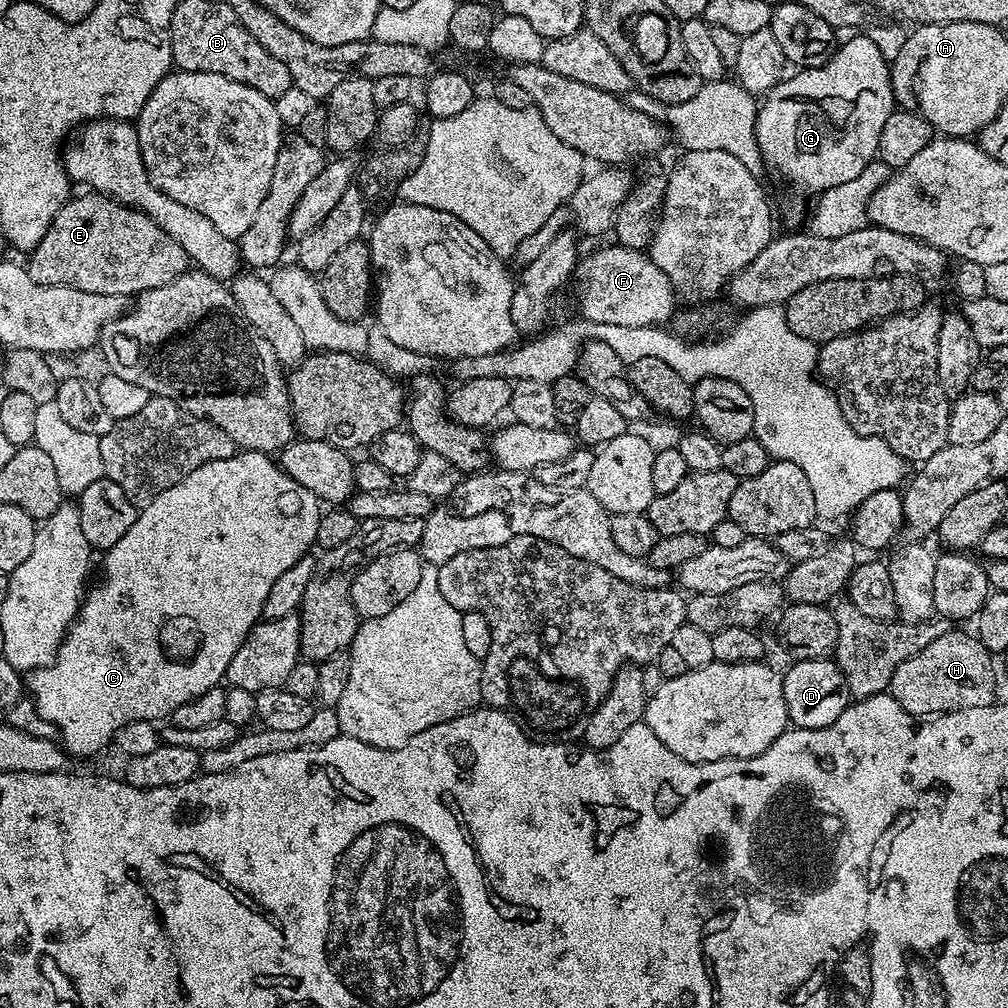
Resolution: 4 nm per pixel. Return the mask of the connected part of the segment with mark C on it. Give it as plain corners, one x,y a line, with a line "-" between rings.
247,450
237,451
235,456
222,458
218,462
206,462
206,466
198,466
194,474
186,474
182,482
170,486
170,490
162,490
162,494
158,494
147,506
139,509
134,526
130,526
130,530
126,530
126,534
103,553
104,569
100,572
100,581
87,589
80,611
56,651
56,659
46,668
35,669
26,680
27,691
28,688
32,691
29,693
31,699
36,701
38,714
56,725
58,740
65,753
69,757
92,756
95,752
102,751
107,744
111,745
116,733
130,722
160,722
163,716
165,719
169,713
178,710
182,702
190,702
190,698
206,694
206,690
217,683
216,676
225,677
230,658
234,658
246,634
261,619
266,594
270,594
270,586
274,586
278,577
285,570
290,570
290,566
294,566
298,558
313,551
321,515
321,501
317,500
314,494
310,494
306,486
294,482
294,478
288,475
271,455

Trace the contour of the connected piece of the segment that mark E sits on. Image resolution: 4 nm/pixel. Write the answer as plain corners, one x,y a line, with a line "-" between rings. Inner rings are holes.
89,191
88,196
73,195
58,210
58,214
54,214
54,222
50,222
50,230
46,230
46,234
42,234
42,242
38,242
38,246
32,249
26,260
26,267
30,278
39,284
49,284
50,286
66,286
74,290
86,290
90,294
110,294
111,296
123,296
125,298
135,298
140,293
157,288
158,286
166,286
170,282
174,282
174,278
178,278
184,272
189,271
190,261
186,250
182,248
174,240
170,238
170,234
166,234
166,230
162,230
162,226
158,226
158,222
154,222
138,208
132,208
128,204
120,204
117,200
113,200
111,196
103,195
99,192

